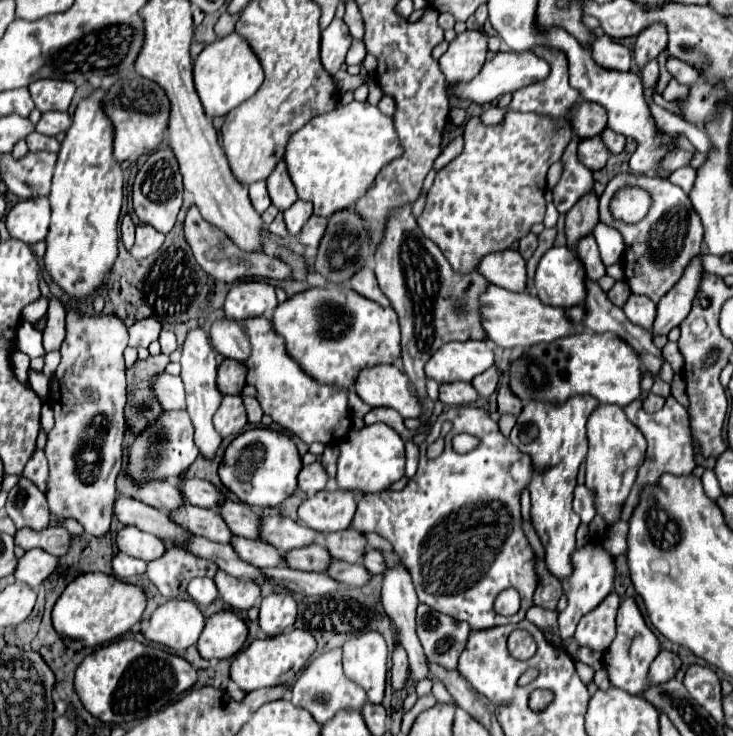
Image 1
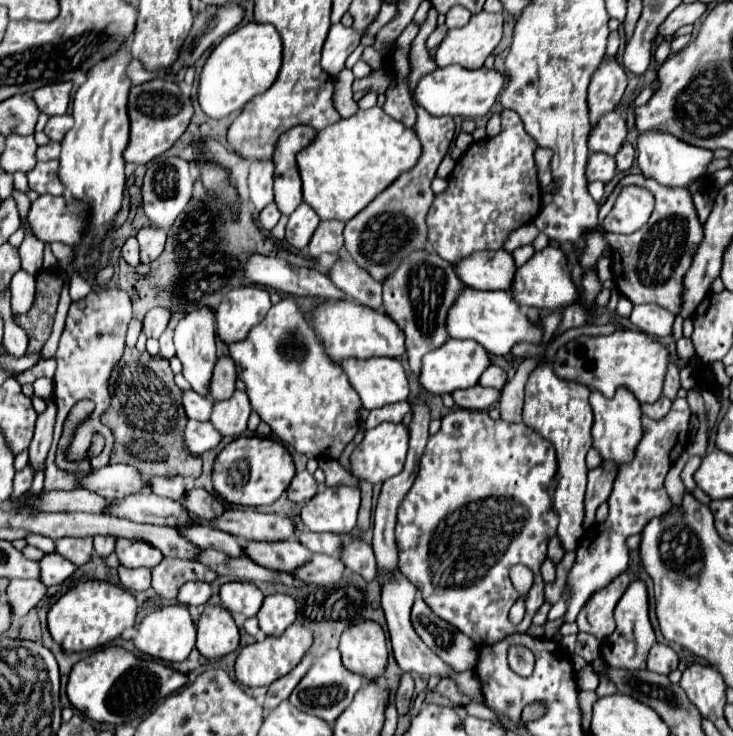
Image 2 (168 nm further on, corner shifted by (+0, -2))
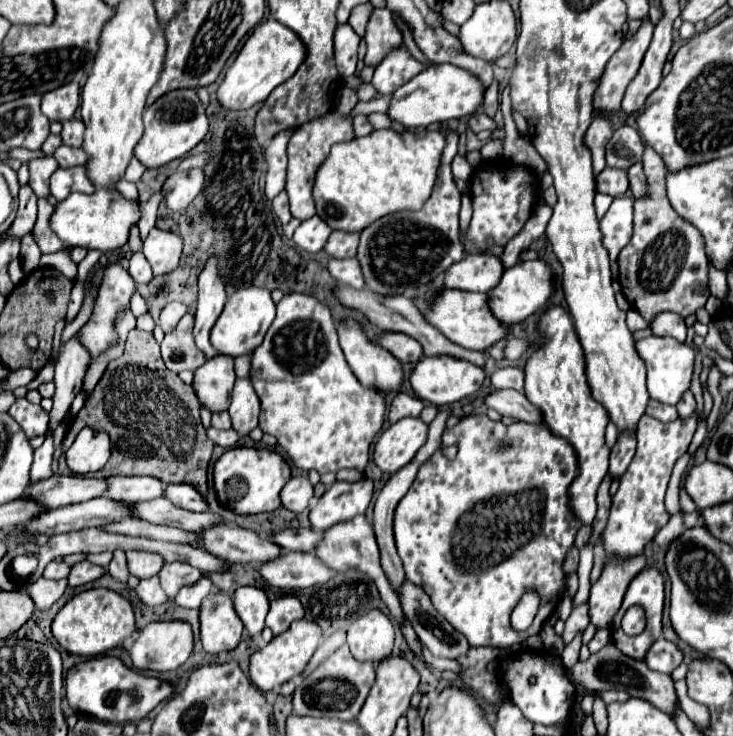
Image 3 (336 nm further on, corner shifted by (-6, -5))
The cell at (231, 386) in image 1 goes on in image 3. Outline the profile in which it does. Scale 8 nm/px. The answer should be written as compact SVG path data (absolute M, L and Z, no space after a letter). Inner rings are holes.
M216 355L194 371L192 387L202 407L206 407L210 413L218 413L228 409L234 381L234 357Z

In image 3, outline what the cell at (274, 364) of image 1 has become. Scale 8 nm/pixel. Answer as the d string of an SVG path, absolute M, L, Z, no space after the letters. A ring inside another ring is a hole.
M292 293L278 303L278 313L270 325L264 343L252 353L252 385L260 397L260 429L278 439L290 461L302 471L330 473L340 469L356 469L364 473L370 461L370 445L380 433L386 419L386 393L376 393L360 385L338 345L336 325L330 309L316 297Z

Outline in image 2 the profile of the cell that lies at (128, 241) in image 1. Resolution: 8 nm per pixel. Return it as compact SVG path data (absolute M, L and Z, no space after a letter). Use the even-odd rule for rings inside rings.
M130 236L124 246L122 246L122 258L130 264L130 266L136 266L140 264L140 256L138 256L138 240L134 236Z

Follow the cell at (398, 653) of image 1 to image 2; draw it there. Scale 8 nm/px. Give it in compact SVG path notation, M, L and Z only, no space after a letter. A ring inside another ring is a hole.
M402 672L400 676L400 686L394 694L394 704L398 708L398 714L406 714L408 712L408 706L412 704L412 698L414 698L414 680L410 674Z

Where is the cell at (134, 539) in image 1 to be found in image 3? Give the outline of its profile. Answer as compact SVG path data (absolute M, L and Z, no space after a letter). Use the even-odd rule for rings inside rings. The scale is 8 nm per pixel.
M128 551L128 569L130 575L138 577L138 579L150 579L154 575L160 573L162 565L164 565L164 557L160 557L158 553L148 553L148 551Z

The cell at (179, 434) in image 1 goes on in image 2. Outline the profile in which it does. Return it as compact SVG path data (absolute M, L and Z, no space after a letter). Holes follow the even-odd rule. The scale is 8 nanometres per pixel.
M188 420L186 430L184 430L184 442L190 454L200 456L206 450L212 450L218 446L222 436L210 422L198 422L198 420Z

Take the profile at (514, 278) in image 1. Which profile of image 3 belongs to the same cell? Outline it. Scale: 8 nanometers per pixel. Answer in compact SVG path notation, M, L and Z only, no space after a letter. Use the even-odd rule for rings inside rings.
M470 253L462 261L446 269L444 285L450 289L490 293L500 281L502 273L504 273L504 267L498 257Z

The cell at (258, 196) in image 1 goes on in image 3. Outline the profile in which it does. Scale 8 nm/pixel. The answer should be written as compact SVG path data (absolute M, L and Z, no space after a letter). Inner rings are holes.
M294 129L280 131L278 135L274 135L274 139L270 141L270 145L264 151L266 161L268 161L268 175L266 175L266 197L268 197L268 201L272 201L284 189L286 165L288 165L286 147L288 147L292 133L294 133Z

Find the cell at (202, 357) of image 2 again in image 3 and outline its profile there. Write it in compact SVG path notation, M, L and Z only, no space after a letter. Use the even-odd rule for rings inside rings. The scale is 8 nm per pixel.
M210 257L198 277L198 309L194 325L196 345L206 353L208 359L216 355L216 349L210 343L210 329L220 317L224 303L226 303L226 283L218 271L216 257Z

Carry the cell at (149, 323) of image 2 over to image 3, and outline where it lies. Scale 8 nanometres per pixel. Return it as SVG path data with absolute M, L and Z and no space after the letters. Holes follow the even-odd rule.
M178 301L168 303L168 305L162 309L158 323L160 323L162 329L168 333L168 331L172 331L172 329L178 325L178 321L186 315L186 311L188 311L188 307L186 307L184 303L178 303Z

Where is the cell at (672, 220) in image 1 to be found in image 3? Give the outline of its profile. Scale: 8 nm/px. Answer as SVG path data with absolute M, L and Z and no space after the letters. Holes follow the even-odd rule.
M646 145L642 167L648 177L648 199L634 201L634 235L618 257L622 293L640 315L650 323L656 313L672 311L682 317L696 313L710 297L708 289L708 259L704 257L704 243L694 225L684 221L670 205L664 191L664 161Z

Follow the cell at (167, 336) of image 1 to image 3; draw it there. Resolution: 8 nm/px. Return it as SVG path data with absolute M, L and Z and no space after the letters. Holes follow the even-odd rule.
M188 313L172 333L166 333L162 341L162 359L166 367L174 373L196 371L200 365L206 363L204 353L196 349L196 343L192 337L192 321L194 321L194 315Z

